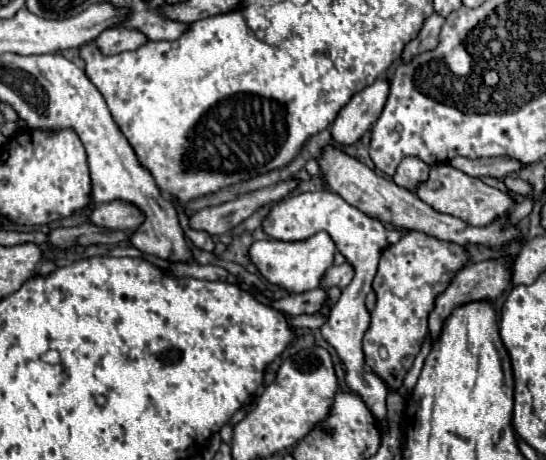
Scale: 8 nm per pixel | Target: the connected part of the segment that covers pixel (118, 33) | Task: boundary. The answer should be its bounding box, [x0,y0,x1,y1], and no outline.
[96,27,148,55]

